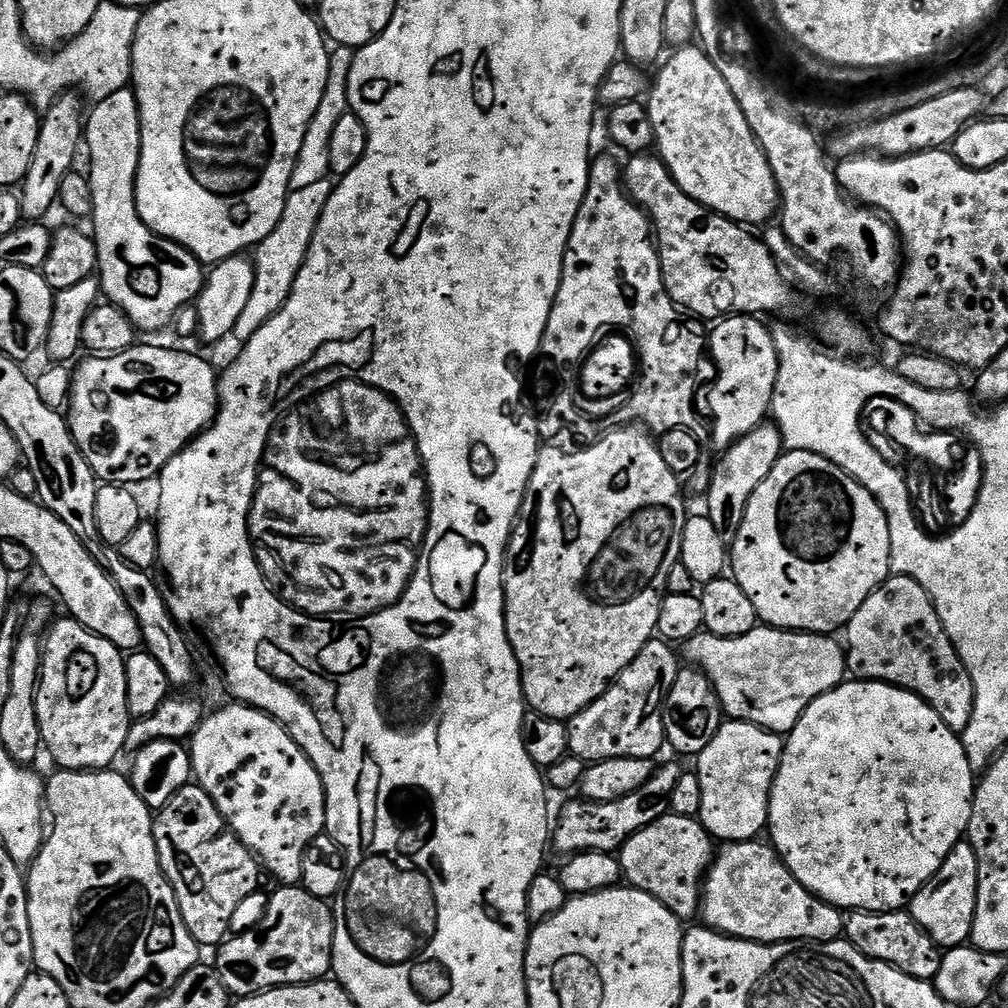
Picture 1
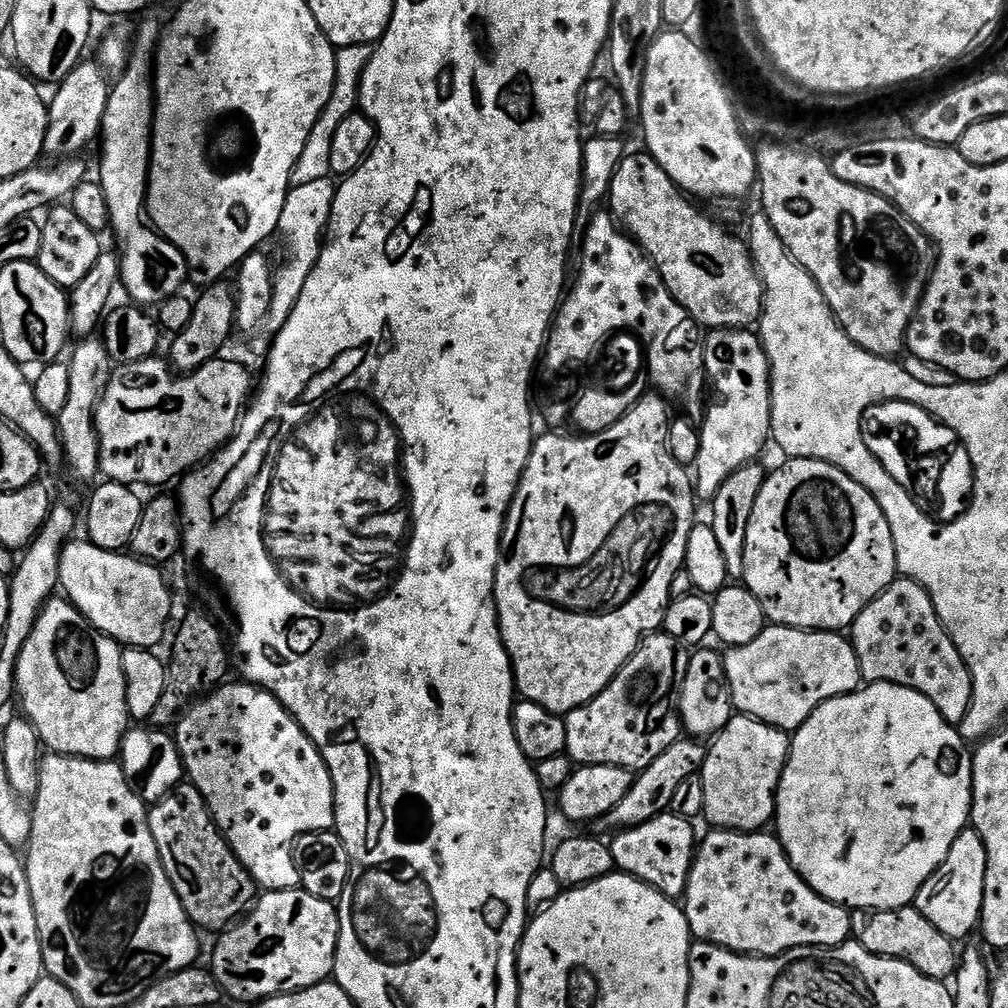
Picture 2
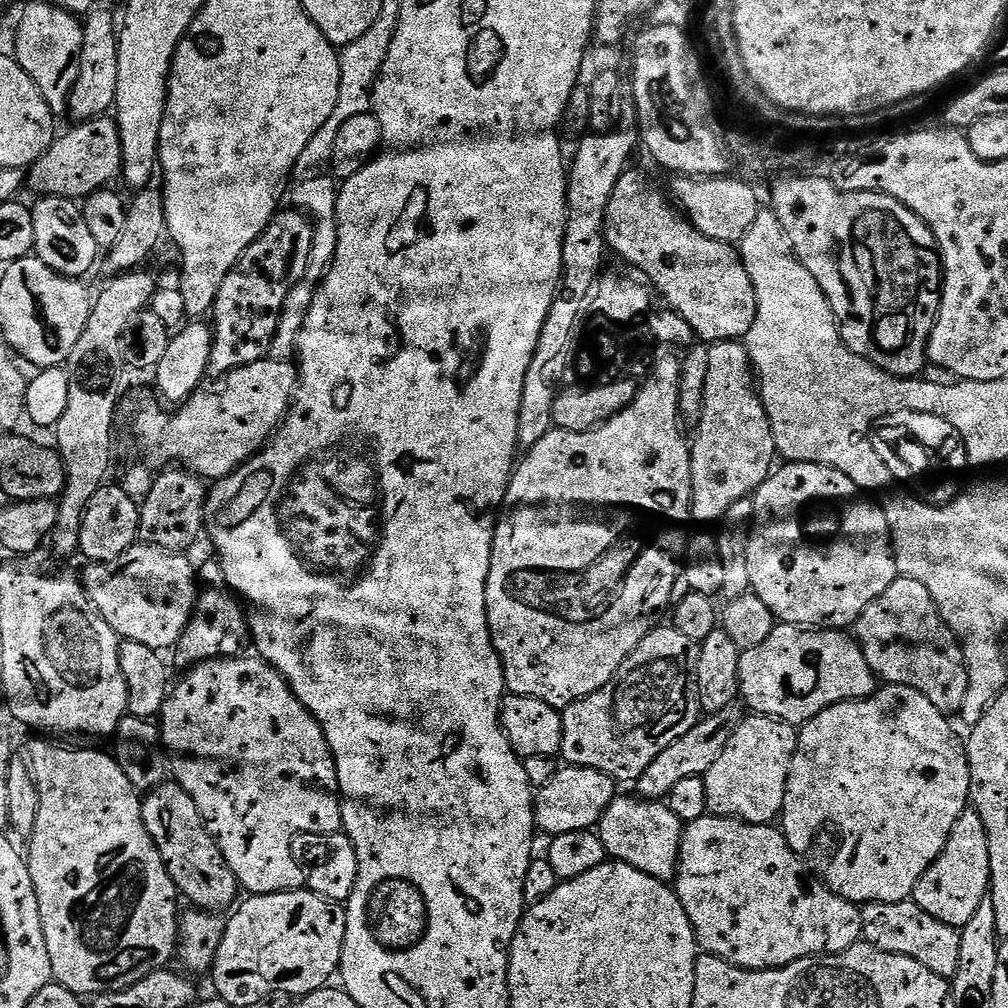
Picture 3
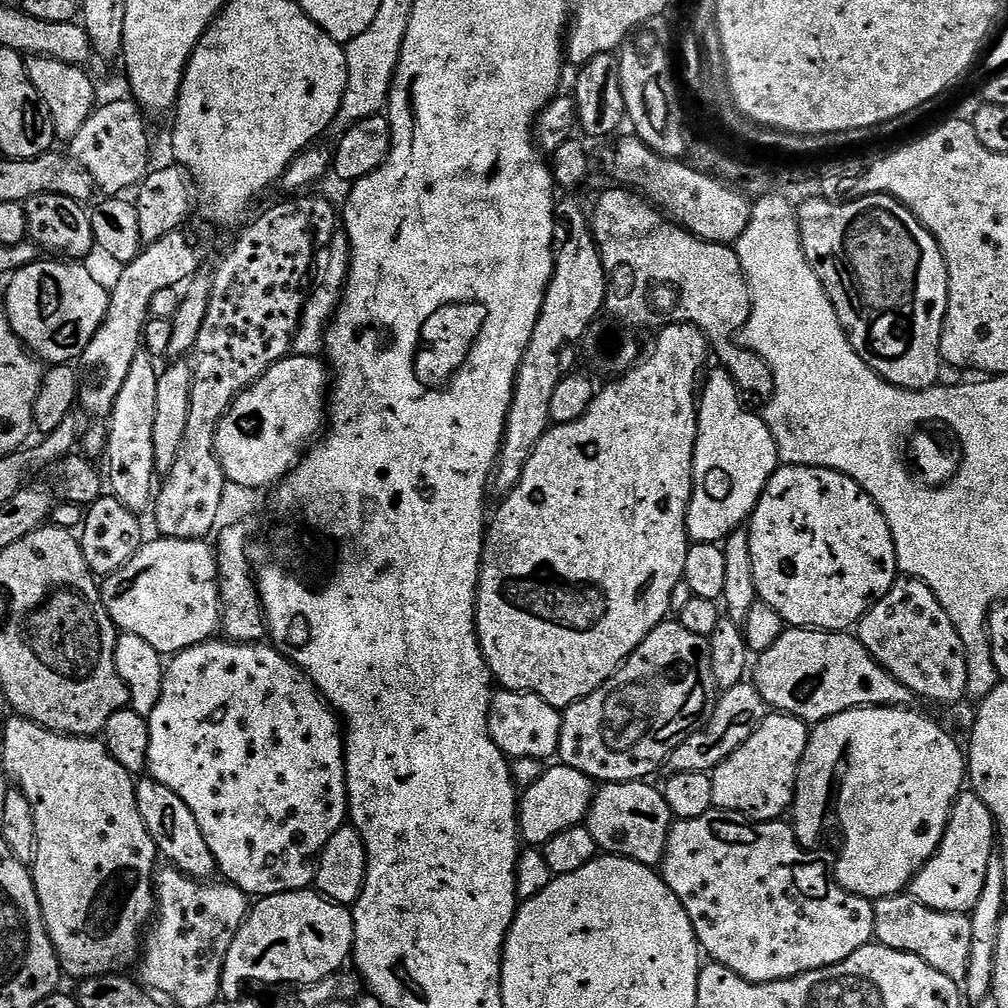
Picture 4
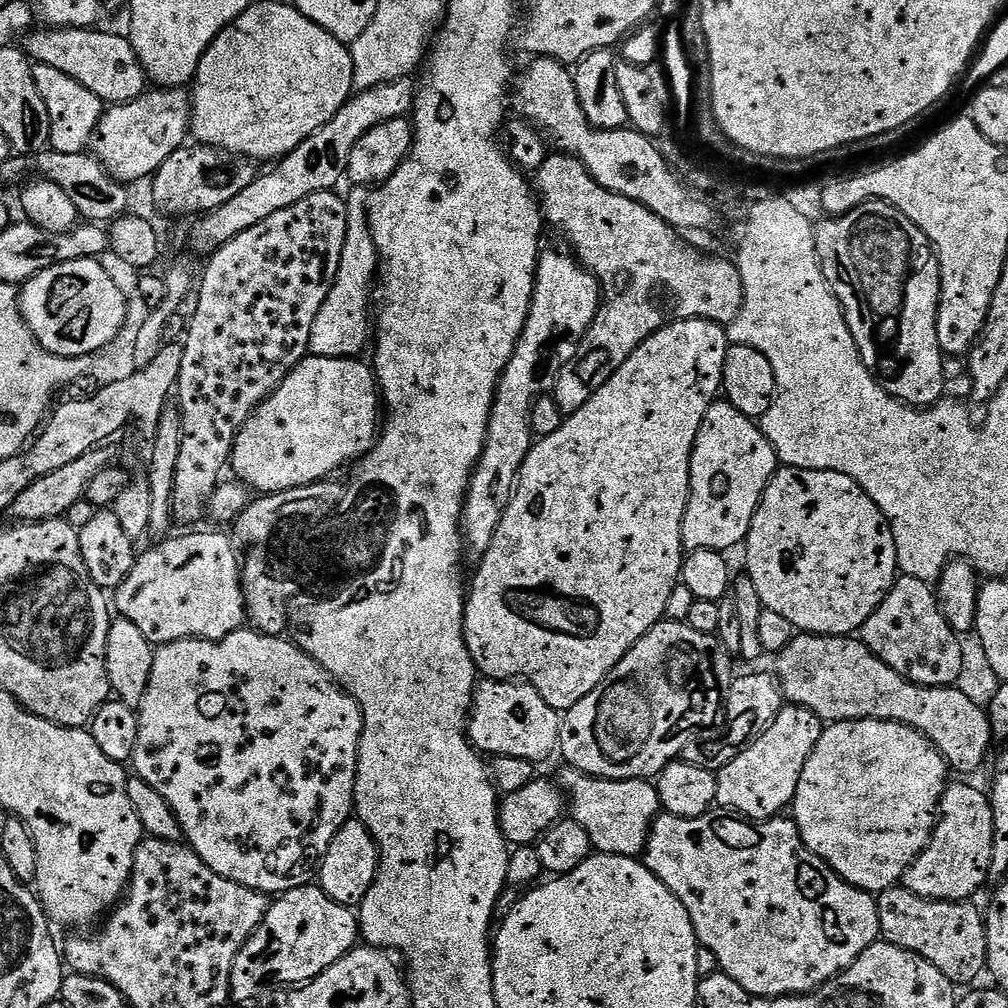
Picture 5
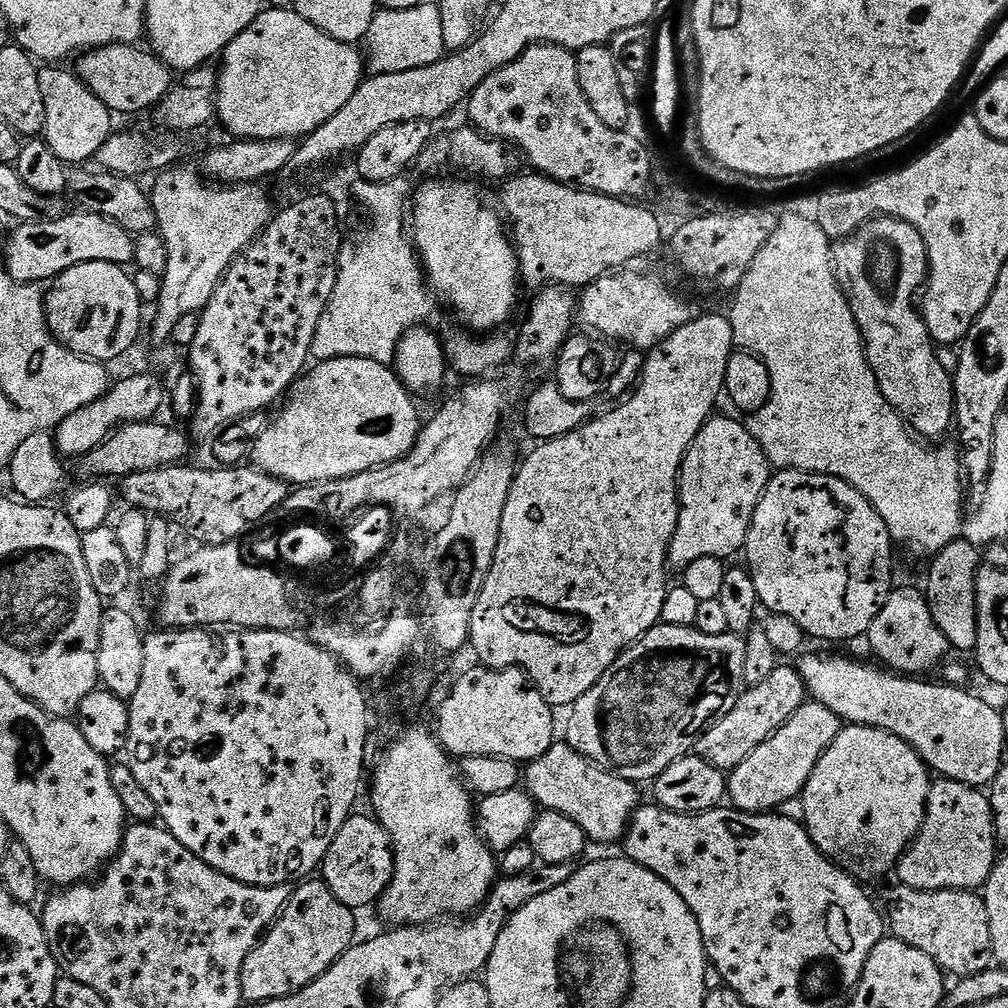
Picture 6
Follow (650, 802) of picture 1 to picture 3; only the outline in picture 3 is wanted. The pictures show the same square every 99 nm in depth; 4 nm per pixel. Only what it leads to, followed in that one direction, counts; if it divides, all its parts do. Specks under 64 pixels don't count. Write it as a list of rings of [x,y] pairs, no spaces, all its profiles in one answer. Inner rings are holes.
[[[739,703],[726,706],[726,710],[718,710],[705,715],[689,732],[682,734],[682,738],[678,738],[678,742],[670,742],[670,746],[666,746],[666,750],[662,750],[662,754],[658,754],[658,758],[654,758],[654,762],[650,762],[650,766],[646,766],[646,770],[640,775],[639,780],[635,781],[635,795],[645,800],[660,802],[667,798],[670,790],[674,790],[677,782],[682,782],[682,778],[704,777],[710,770],[710,766],[714,766],[714,762],[718,762],[718,754],[722,754],[722,750],[726,750],[726,742],[730,742],[730,738],[734,738],[734,730],[738,730],[745,715],[745,709]]]

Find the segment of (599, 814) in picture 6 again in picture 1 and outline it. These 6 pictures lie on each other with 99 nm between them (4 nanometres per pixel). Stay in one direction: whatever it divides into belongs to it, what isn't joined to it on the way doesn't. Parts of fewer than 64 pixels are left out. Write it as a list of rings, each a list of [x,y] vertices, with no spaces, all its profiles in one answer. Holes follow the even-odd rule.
[[[666,815],[634,834],[618,853],[623,879],[662,902],[682,922],[699,913],[704,877],[714,859],[714,841],[699,819]]]

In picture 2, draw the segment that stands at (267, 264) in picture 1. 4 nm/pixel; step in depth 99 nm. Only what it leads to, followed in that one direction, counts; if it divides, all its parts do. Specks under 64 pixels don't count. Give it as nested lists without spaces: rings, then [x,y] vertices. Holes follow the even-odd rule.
[[[318,178],[318,182],[309,182],[297,188],[289,187],[288,189],[288,197],[282,206],[282,218],[278,229],[279,235],[284,235],[284,244],[288,247],[288,253],[284,256],[284,265],[281,268],[279,265],[275,269],[272,278],[274,290],[270,298],[270,310],[266,310],[266,318],[254,333],[256,344],[261,350],[267,350],[272,347],[272,339],[280,333],[282,326],[286,326],[286,318],[290,318],[290,313],[294,311],[294,306],[298,306],[298,298],[302,294],[302,286],[306,286],[306,278],[310,278],[310,270],[314,270],[314,266],[318,262],[320,248],[324,245],[324,237],[328,230],[337,187],[338,184],[335,179]]]

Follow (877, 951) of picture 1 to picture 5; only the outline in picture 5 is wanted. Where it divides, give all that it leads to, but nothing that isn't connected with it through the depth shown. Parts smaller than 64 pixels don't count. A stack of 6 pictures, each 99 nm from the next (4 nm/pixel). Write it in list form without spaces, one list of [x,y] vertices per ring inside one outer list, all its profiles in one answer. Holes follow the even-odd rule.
[[[903,886],[887,888],[885,892],[879,893],[879,895],[876,896],[876,909],[878,910],[878,922],[880,923],[880,936],[882,937],[883,943],[893,944],[902,950],[910,950],[914,954],[926,958],[926,962],[930,962],[930,966],[938,966],[938,970],[942,970],[942,974],[946,974],[946,978],[950,978],[952,984],[957,986],[968,984],[964,986],[972,986],[979,981],[976,979],[978,979],[980,975],[982,977],[985,975],[988,967],[988,925],[986,923],[986,916],[981,909],[979,912],[974,905],[975,903],[961,902],[959,900],[927,900],[918,894],[914,894],[910,889]]]

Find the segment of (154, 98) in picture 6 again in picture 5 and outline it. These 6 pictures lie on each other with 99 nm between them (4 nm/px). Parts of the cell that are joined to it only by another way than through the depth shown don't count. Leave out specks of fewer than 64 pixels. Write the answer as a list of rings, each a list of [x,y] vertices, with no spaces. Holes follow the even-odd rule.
[[[40,26],[23,37],[22,51],[29,60],[62,70],[62,74],[74,78],[74,82],[82,82],[82,86],[103,100],[105,105],[139,100],[146,91],[146,77],[143,66],[138,62],[138,54],[134,54],[134,46],[127,35],[115,36],[112,32],[100,31],[96,28]]]

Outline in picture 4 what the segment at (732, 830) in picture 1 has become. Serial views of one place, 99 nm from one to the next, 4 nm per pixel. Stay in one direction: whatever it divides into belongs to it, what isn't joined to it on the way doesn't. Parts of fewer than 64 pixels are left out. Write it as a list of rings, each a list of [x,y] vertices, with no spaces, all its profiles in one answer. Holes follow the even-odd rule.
[[[769,711],[764,720],[730,754],[712,769],[712,803],[719,811],[737,812],[753,822],[780,820],[791,809],[796,794],[796,775],[808,745],[809,725],[785,712]]]

